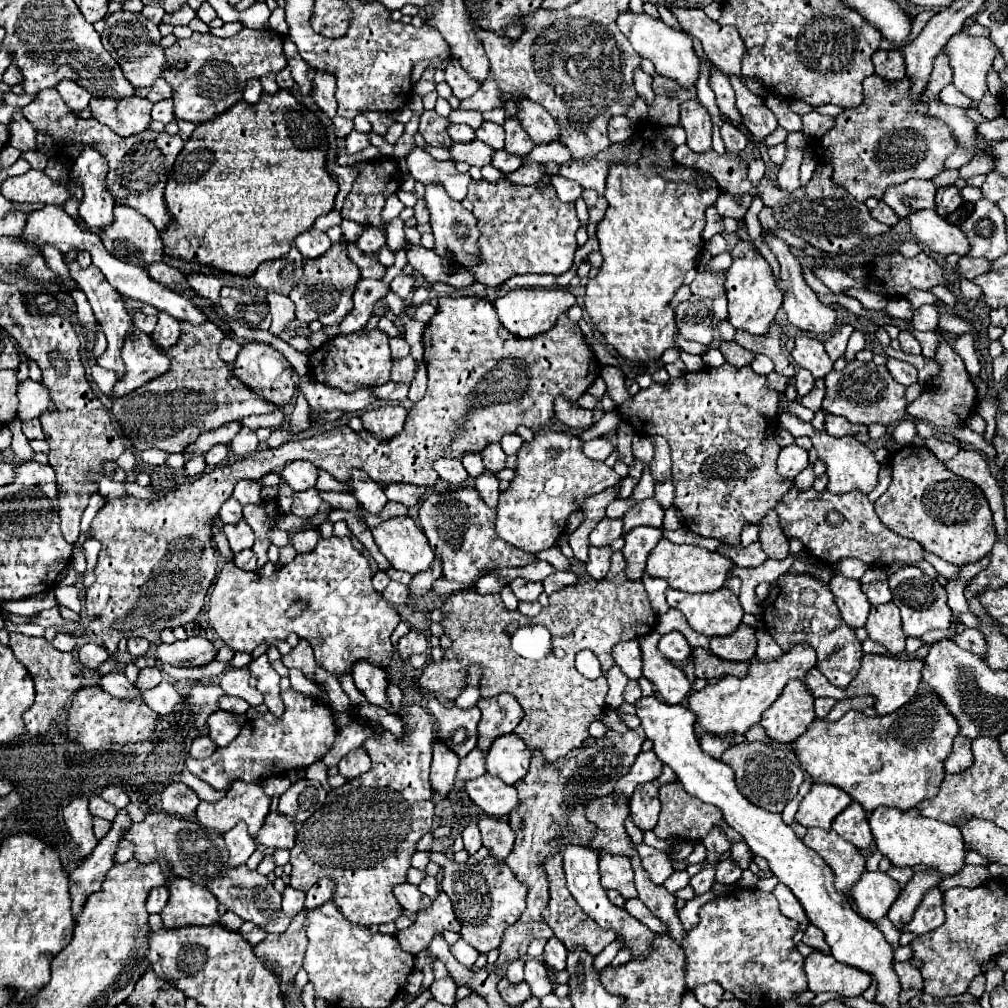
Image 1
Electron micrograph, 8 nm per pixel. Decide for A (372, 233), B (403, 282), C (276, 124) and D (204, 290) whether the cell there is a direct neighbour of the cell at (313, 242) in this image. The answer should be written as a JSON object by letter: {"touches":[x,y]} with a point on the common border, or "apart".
{"A":"apart","B":"apart","C":{"touches":[298,235]},"D":"apart"}

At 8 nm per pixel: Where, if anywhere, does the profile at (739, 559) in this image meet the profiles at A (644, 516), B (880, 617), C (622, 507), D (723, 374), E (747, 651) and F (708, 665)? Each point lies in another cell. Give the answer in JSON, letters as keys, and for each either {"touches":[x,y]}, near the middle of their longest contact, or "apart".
{"A":"apart","B":"apart","C":"apart","D":{"touches":[731,545]},"E":"apart","F":"apart"}

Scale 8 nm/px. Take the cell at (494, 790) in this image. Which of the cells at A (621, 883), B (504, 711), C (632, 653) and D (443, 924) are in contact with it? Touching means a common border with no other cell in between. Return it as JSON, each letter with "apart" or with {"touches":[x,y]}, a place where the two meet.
{"A":"apart","B":"apart","C":"apart","D":"apart"}

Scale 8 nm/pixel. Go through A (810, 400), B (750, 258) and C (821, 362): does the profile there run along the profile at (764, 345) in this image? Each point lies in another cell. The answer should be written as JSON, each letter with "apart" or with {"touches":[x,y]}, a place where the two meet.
{"A":"apart","B":{"touches":[754,333]},"C":{"touches":[791,360]}}

